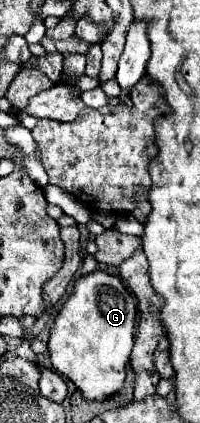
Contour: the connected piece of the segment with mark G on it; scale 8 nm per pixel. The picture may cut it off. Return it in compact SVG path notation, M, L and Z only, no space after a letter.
M93 271L85 277L81 277L75 283L73 295L67 299L63 309L59 311L55 325L51 329L49 337L49 353L51 353L51 363L59 375L69 377L81 395L87 401L99 401L115 395L115 391L121 391L123 381L125 381L125 367L129 363L129 355L133 349L137 333L137 301L135 297L127 291L123 281L119 277L113 277L105 271Z

